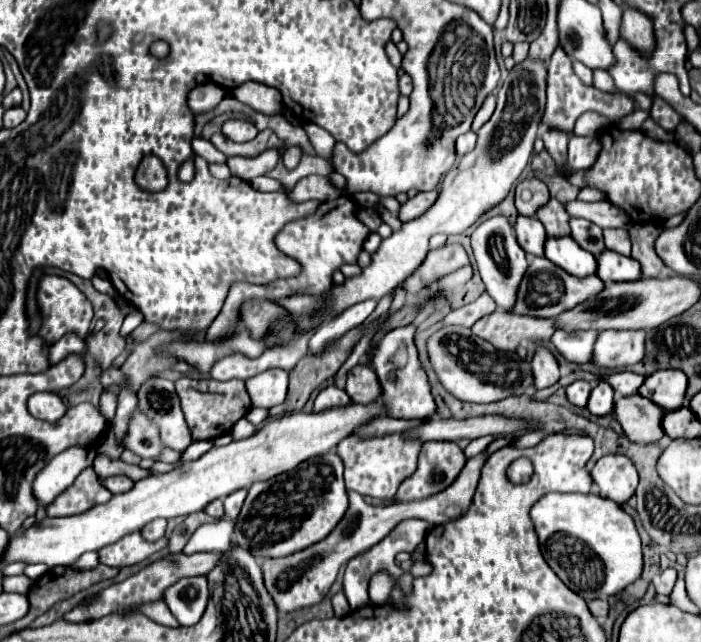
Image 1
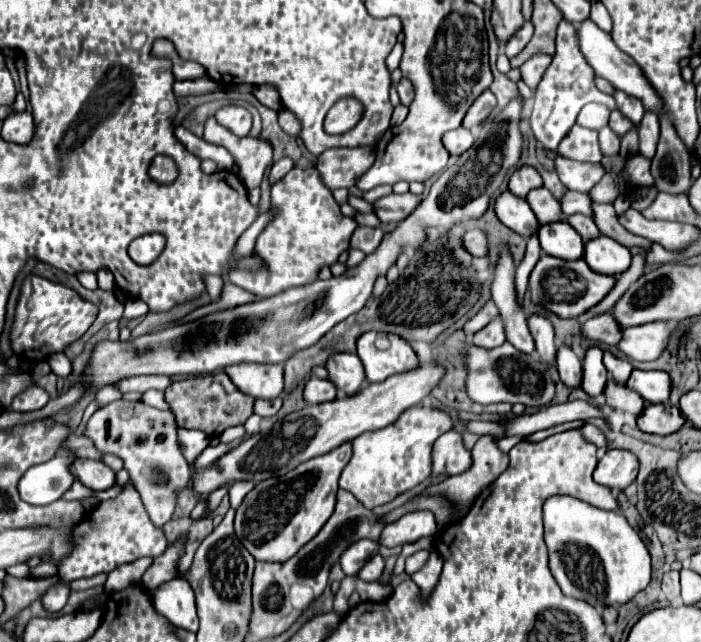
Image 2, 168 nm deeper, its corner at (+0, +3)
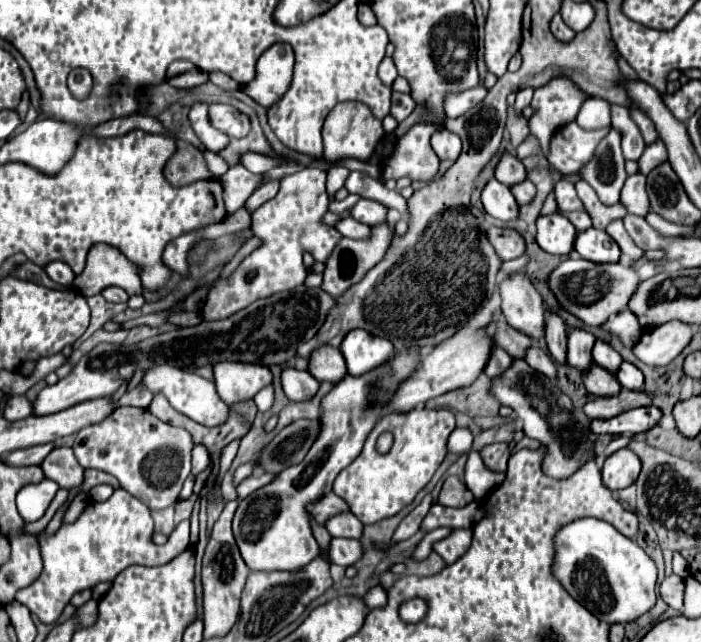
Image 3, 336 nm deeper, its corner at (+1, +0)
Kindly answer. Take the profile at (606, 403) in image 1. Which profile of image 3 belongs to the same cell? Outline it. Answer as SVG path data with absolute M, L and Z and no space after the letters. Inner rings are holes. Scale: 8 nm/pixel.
M571 327L567 333L567 363L577 367L579 371L587 371L593 363L591 349L593 349L595 337L583 329Z

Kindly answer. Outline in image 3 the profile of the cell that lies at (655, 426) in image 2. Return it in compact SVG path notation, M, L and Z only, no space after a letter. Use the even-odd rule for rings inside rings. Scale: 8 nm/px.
M637 407L623 415L615 415L611 419L595 419L591 421L593 433L609 433L609 435L623 435L623 433L641 433L655 427L661 419L661 411L657 407Z

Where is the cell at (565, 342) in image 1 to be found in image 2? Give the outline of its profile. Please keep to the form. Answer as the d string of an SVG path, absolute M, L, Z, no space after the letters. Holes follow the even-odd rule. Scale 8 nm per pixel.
M600 314L596 318L590 318L586 324L582 324L582 336L594 344L608 344L614 346L620 340L620 326L612 320L610 314Z

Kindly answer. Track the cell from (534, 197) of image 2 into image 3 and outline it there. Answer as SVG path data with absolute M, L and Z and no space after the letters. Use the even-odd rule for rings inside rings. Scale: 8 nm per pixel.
M525 179L523 183L511 185L511 193L513 193L513 197L517 199L519 205L525 205L535 197L535 185L529 179Z

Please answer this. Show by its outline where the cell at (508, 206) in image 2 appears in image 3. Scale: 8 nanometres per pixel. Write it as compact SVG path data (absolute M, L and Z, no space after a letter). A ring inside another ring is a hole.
M489 179L487 185L481 191L481 201L485 211L495 217L501 219L505 223L511 223L517 219L517 203L515 197L511 195L511 189L503 183L499 183L497 179Z

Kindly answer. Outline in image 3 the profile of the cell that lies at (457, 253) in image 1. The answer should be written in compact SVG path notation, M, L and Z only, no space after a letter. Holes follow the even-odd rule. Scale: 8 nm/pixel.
M491 227L487 231L491 245L495 247L495 251L499 253L499 257L503 261L509 259L517 259L525 253L525 239L521 233L517 233L511 227Z

